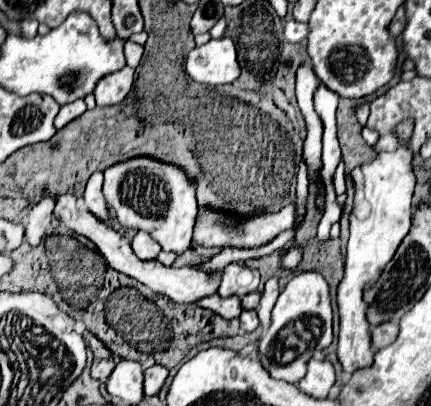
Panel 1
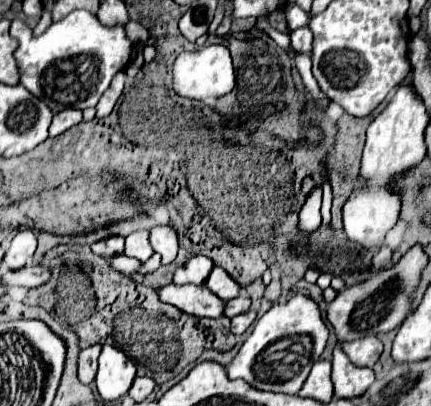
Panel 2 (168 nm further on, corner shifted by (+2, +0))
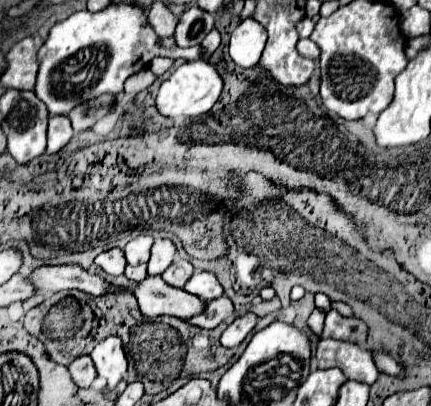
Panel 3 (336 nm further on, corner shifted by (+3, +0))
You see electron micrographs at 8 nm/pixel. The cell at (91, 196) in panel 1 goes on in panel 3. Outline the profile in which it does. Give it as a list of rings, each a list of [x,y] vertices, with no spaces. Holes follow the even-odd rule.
[[[111,248],[111,250],[107,250],[107,252],[101,252],[101,254],[95,258],[95,264],[97,264],[103,272],[107,272],[107,274],[111,274],[111,276],[123,274],[123,272],[125,272],[125,266],[127,266],[121,248]]]

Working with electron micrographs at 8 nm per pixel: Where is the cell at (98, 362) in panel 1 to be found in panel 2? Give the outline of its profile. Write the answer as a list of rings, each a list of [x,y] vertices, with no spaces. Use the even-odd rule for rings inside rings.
[[[94,344],[94,346],[80,352],[80,358],[78,358],[78,378],[80,378],[80,382],[84,382],[84,384],[94,382],[100,352],[102,352],[102,344]]]

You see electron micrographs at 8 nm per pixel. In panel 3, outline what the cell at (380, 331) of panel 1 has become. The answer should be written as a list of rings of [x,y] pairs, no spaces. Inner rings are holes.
[[[321,338],[315,350],[315,360],[317,368],[339,368],[347,378],[355,382],[365,382],[367,386],[373,386],[379,378],[371,352],[351,342]]]

